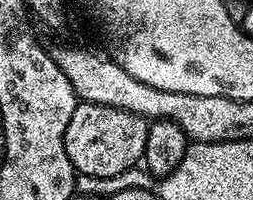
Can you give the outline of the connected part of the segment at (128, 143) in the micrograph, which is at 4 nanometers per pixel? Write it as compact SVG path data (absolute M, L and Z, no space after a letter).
M84 101L78 104L76 111L72 111L72 119L68 119L68 131L64 131L64 151L68 151L75 174L83 178L115 177L142 161L149 130L149 124L140 115Z

